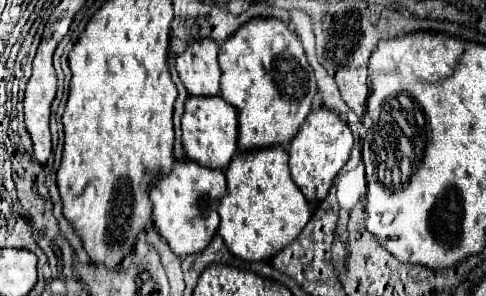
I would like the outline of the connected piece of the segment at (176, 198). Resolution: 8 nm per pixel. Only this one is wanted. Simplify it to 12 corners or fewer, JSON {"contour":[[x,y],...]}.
{"contour":[[176,162],[152,220],[176,256],[206,250],[226,176]]}

